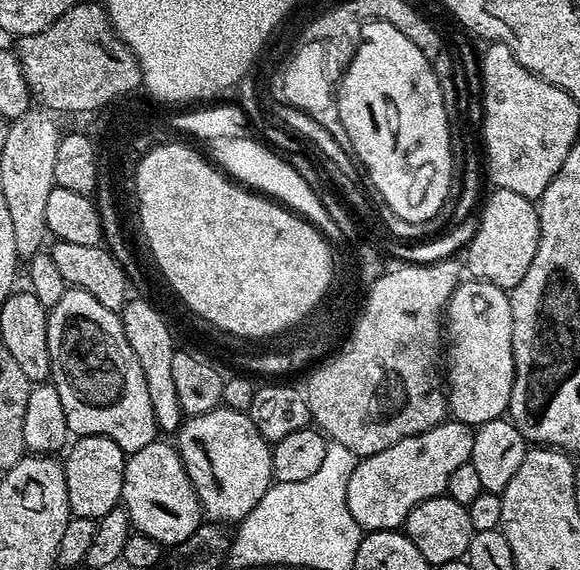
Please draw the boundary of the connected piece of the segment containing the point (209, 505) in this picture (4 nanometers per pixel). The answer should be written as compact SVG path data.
M218 406L207 414L190 416L175 433L175 447L201 503L201 511L210 521L225 526L240 522L255 510L259 498L274 483L270 441L255 430L248 412Z

